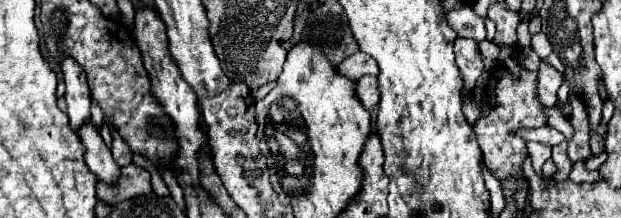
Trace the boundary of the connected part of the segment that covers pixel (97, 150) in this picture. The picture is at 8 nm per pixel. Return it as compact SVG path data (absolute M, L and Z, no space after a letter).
M90 120L80 128L80 140L86 148L86 164L96 174L96 178L100 182L116 182L116 178L120 178L120 166Z

